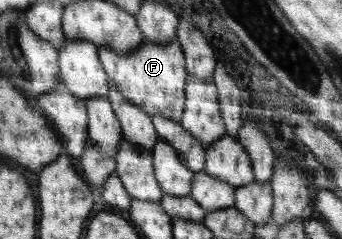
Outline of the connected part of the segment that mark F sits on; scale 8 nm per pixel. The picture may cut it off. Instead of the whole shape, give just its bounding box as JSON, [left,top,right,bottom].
[100,39,188,121]

